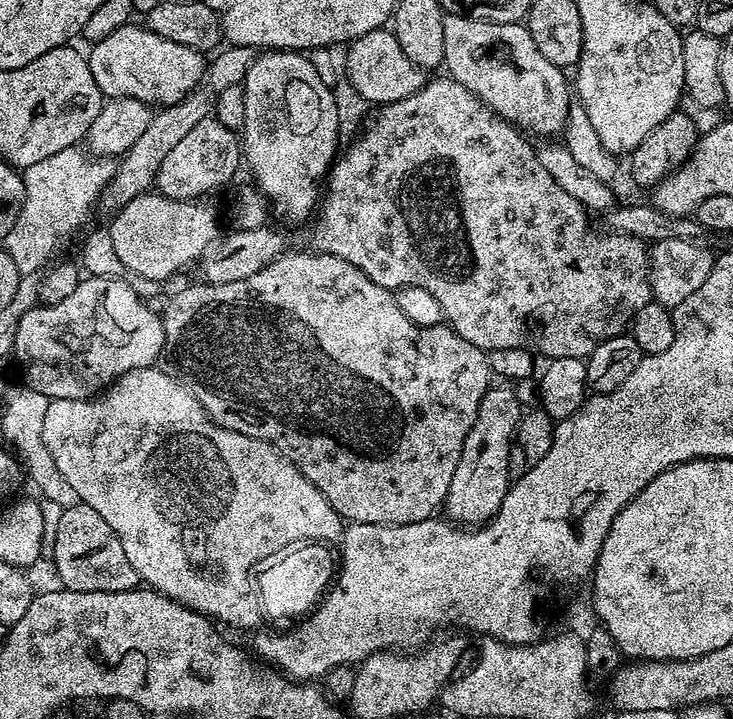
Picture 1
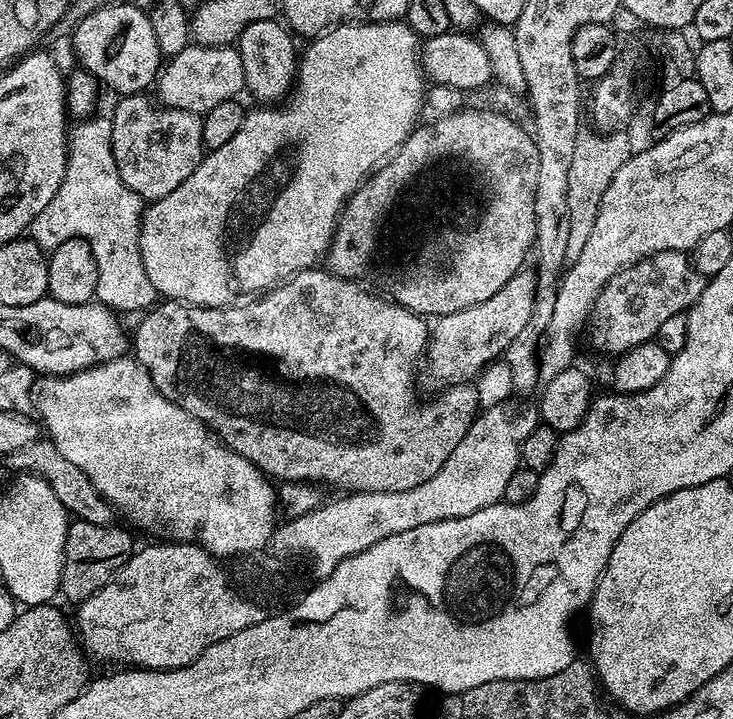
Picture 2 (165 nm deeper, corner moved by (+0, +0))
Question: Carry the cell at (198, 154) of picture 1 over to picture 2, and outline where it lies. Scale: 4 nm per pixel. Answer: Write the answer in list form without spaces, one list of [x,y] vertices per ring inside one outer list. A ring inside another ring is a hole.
[[[128,94],[116,104],[116,109],[110,112],[112,117],[112,153],[114,162],[118,166],[118,174],[122,174],[122,182],[134,190],[141,200],[151,202],[166,198],[170,190],[178,190],[190,174],[206,155],[206,145],[204,143],[204,122],[197,113],[178,110],[177,108],[165,108],[151,104],[144,94]]]

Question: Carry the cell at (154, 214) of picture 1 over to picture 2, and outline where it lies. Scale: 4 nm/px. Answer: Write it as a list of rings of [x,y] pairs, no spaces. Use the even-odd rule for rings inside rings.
[[[381,20],[379,22],[341,22],[315,37],[311,41],[312,44],[308,49],[303,49],[302,55],[298,60],[298,71],[294,77],[294,87],[291,89],[290,95],[283,101],[284,108],[276,108],[280,106],[256,106],[253,110],[245,111],[244,121],[242,126],[238,126],[238,132],[224,146],[218,146],[211,149],[205,155],[203,162],[194,170],[194,174],[190,174],[190,178],[186,178],[186,182],[182,182],[182,186],[178,186],[178,190],[170,190],[170,194],[166,194],[166,198],[161,200],[151,201],[145,207],[143,217],[140,221],[140,253],[142,254],[142,262],[146,266],[146,274],[150,278],[150,282],[154,282],[157,293],[161,297],[170,300],[183,300],[190,304],[199,304],[201,308],[222,308],[231,305],[233,302],[239,301],[241,298],[251,297],[253,294],[263,293],[265,290],[285,281],[289,276],[295,272],[302,272],[305,268],[311,268],[317,263],[316,259],[323,257],[327,253],[331,243],[332,234],[336,231],[336,222],[341,212],[344,211],[344,205],[348,203],[348,197],[400,147],[400,143],[411,134],[412,129],[417,127],[418,117],[421,115],[421,108],[423,106],[424,94],[426,89],[426,77],[423,67],[420,63],[420,53],[422,51],[421,41],[417,34],[407,22],[400,20]]]

